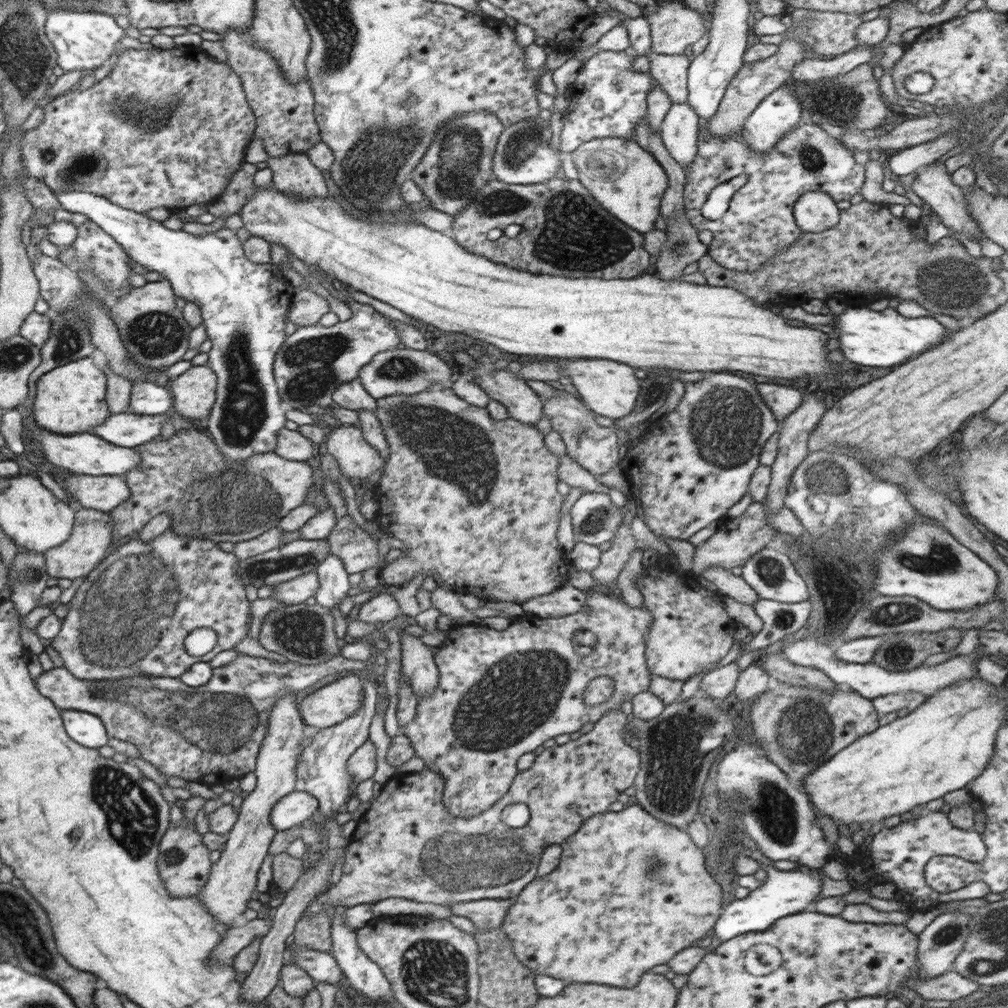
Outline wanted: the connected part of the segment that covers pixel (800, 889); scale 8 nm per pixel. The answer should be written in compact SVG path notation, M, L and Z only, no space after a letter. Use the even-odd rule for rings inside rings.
M760 849L754 850L751 858L760 863L762 870L768 873L768 878L760 888L751 891L746 898L742 898L742 900L735 899L723 908L722 914L719 916L711 933L721 943L745 933L769 930L770 926L773 926L774 922L779 919L791 914L802 913L808 906L818 901L818 895L820 895L820 889L822 889L821 869L808 867L808 870L780 872L780 870L774 868L772 861L766 858Z

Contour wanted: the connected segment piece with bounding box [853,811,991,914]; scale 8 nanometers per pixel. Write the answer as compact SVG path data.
M941 811L924 812L920 816L917 816L913 820L901 821L899 825L894 827L883 827L877 834L868 838L868 841L862 847L859 847L857 853L853 856L856 859L856 864L862 866L866 878L868 878L869 885L875 885L884 882L891 882L897 887L898 897L902 898L904 904L910 912L920 913L924 912L932 907L937 907L941 903L948 903L954 901L964 901L971 899L980 899L990 893L990 887L984 882L972 882L960 890L948 894L940 894L940 892L934 891L930 886L926 885L924 877L924 868L928 861L934 856L940 856L942 854L957 855L965 857L965 860L984 861L987 855L987 846L983 841L983 835L973 829L962 830L956 828L948 818L948 815Z

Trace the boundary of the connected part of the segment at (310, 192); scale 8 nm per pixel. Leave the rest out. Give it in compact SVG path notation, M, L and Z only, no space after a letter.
M290 153L281 157L268 157L267 166L272 170L274 187L287 195L324 198L328 196L326 178L321 168L305 153Z

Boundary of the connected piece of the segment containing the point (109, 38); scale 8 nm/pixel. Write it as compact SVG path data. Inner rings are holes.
M75 8L50 10L50 18L45 22L45 32L58 54L58 66L64 71L86 69L93 72L112 56L114 44L124 38L124 29L116 23L113 15Z

